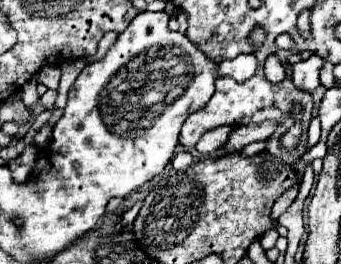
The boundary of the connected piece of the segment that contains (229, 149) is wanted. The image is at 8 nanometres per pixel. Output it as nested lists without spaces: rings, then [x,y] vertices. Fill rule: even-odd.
[[[266,122],[266,124],[258,124],[258,126],[238,126],[238,128],[232,128],[232,132],[228,134],[226,144],[222,146],[222,152],[224,154],[240,152],[250,142],[266,140],[272,132],[274,132],[274,122]]]

